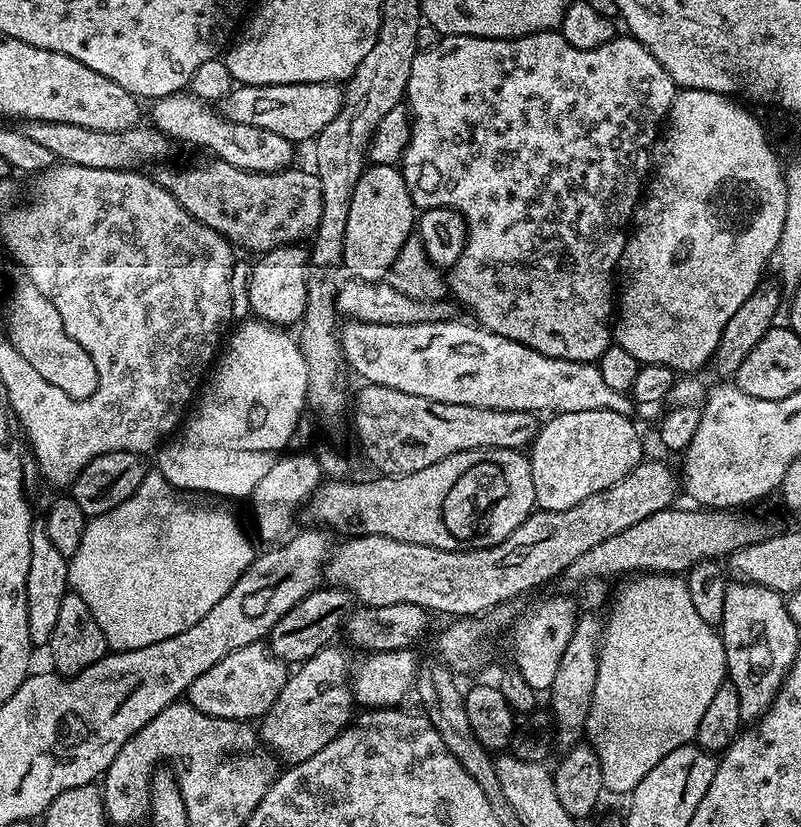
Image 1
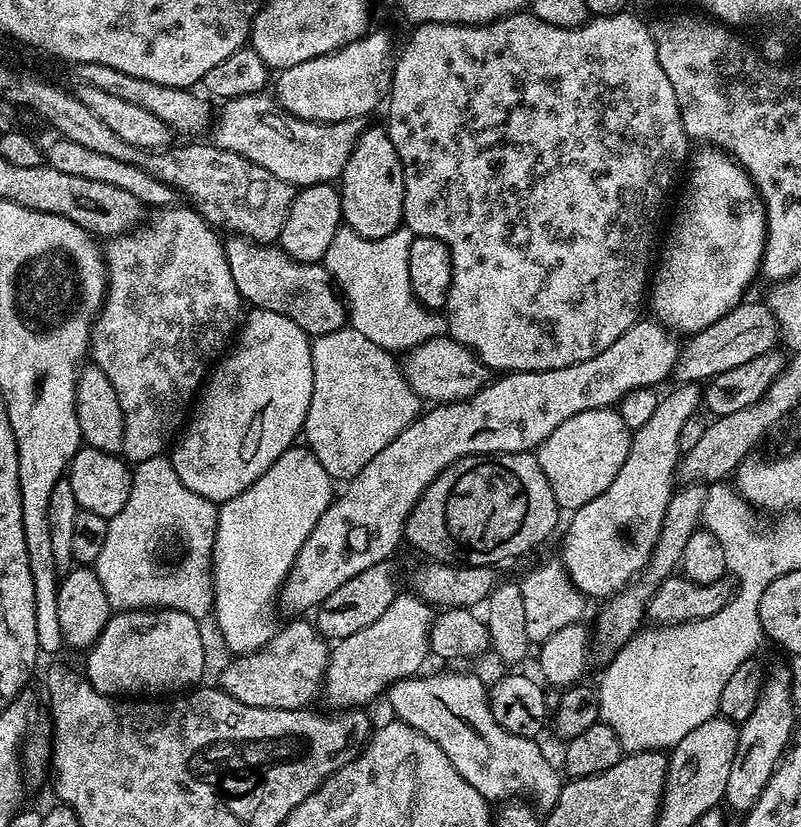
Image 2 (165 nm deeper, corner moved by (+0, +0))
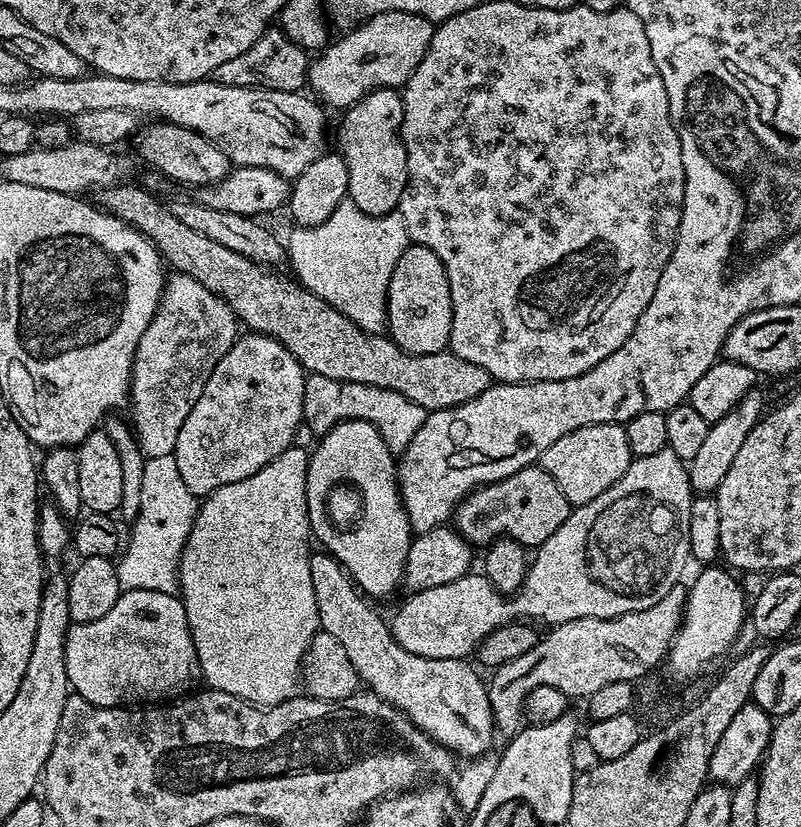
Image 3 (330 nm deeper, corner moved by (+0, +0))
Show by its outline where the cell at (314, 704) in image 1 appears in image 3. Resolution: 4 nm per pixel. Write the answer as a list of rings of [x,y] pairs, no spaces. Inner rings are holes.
[[[666,447],[658,450],[658,454],[635,457],[631,466],[626,470],[626,474],[622,474],[622,478],[618,478],[618,482],[614,482],[614,486],[610,486],[610,490],[602,490],[602,494],[598,494],[598,498],[594,498],[594,502],[575,505],[572,513],[566,518],[566,522],[562,522],[562,526],[558,526],[558,530],[554,530],[554,534],[550,534],[550,538],[546,538],[546,542],[539,544],[535,549],[534,559],[528,565],[528,573],[524,579],[524,584],[511,598],[505,595],[505,593],[498,591],[482,574],[476,574],[476,576],[475,574],[469,574],[458,578],[454,582],[446,582],[446,586],[434,586],[430,590],[411,593],[407,597],[409,600],[397,610],[396,617],[391,617],[390,627],[392,636],[398,642],[398,646],[402,646],[402,650],[410,650],[410,654],[418,654],[422,658],[464,660],[468,658],[471,652],[473,655],[479,649],[482,641],[494,629],[502,628],[504,625],[519,621],[521,618],[528,622],[545,620],[545,625],[555,626],[562,622],[577,620],[578,618],[602,618],[603,620],[609,620],[622,614],[646,610],[646,606],[654,606],[654,602],[659,602],[661,598],[666,598],[666,594],[670,594],[670,590],[681,583],[680,575],[683,574],[684,567],[690,564],[690,538],[688,535],[690,534],[690,506],[693,499],[694,493],[692,491],[692,483],[688,477],[687,463],[680,460],[678,454],[674,454],[674,450]]]

